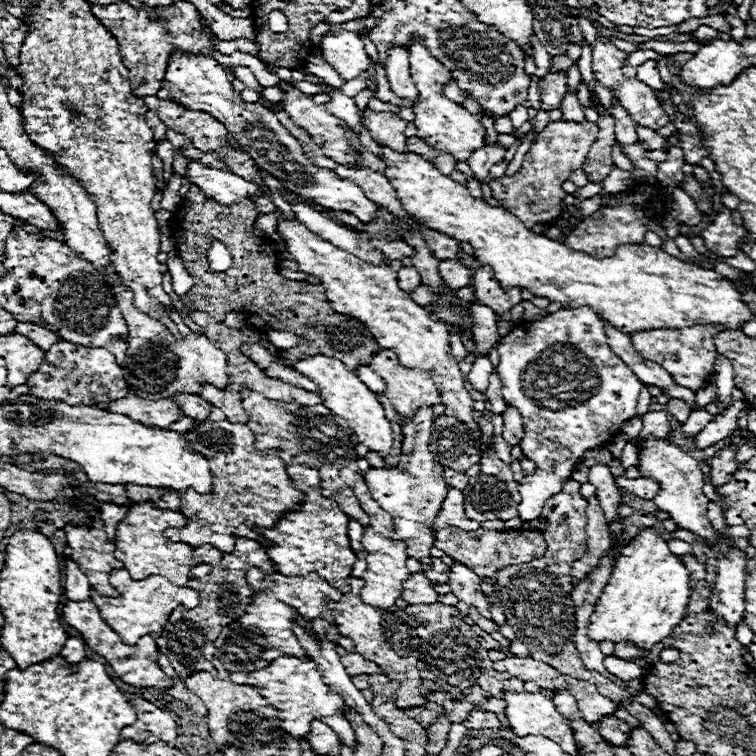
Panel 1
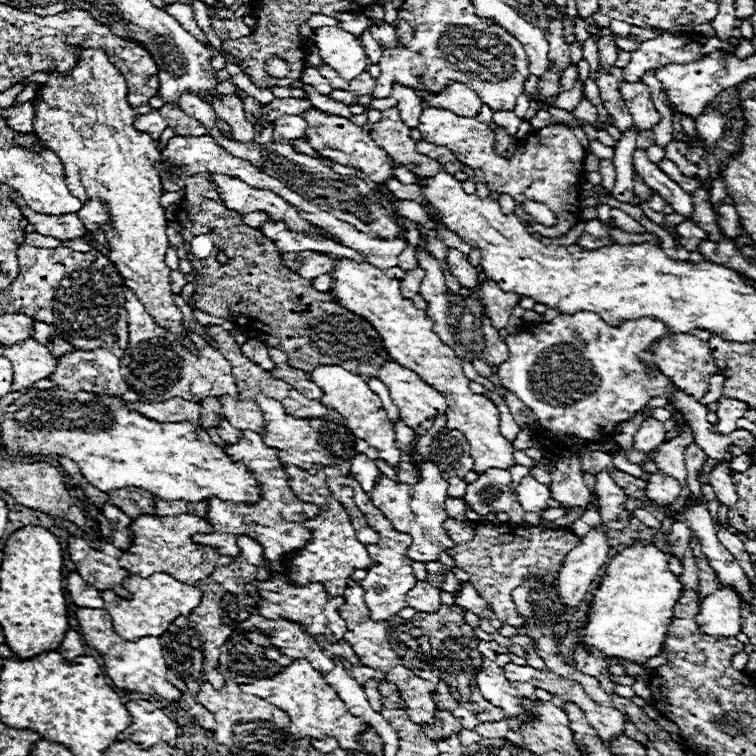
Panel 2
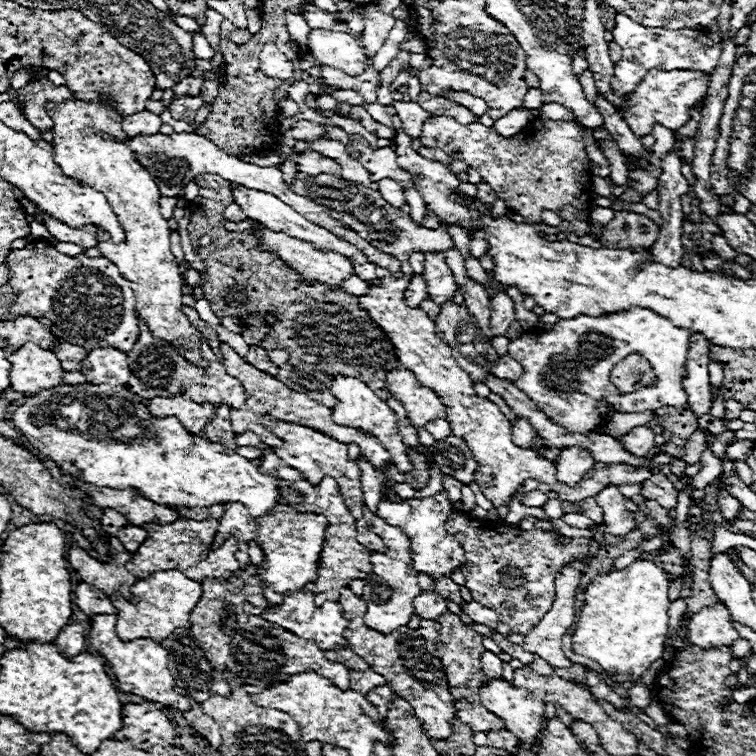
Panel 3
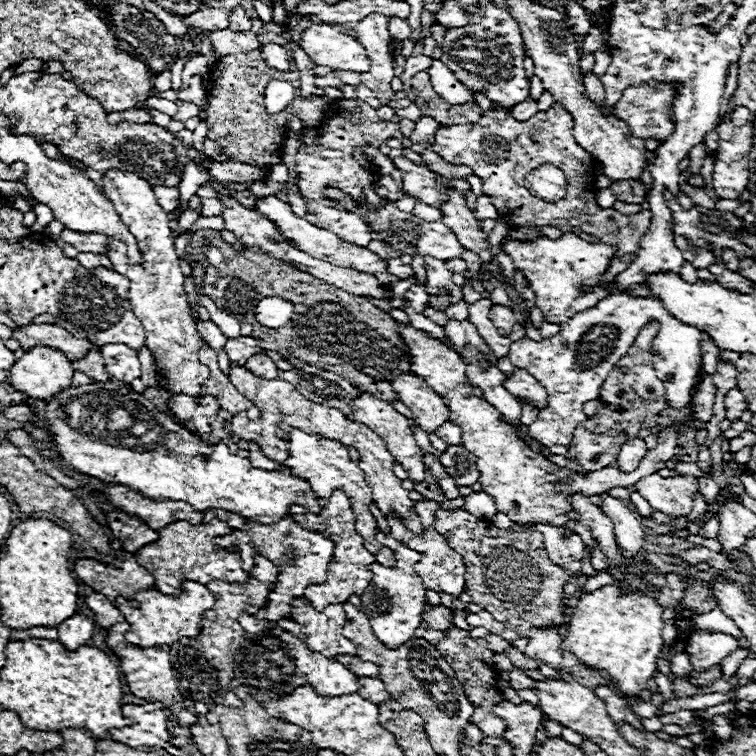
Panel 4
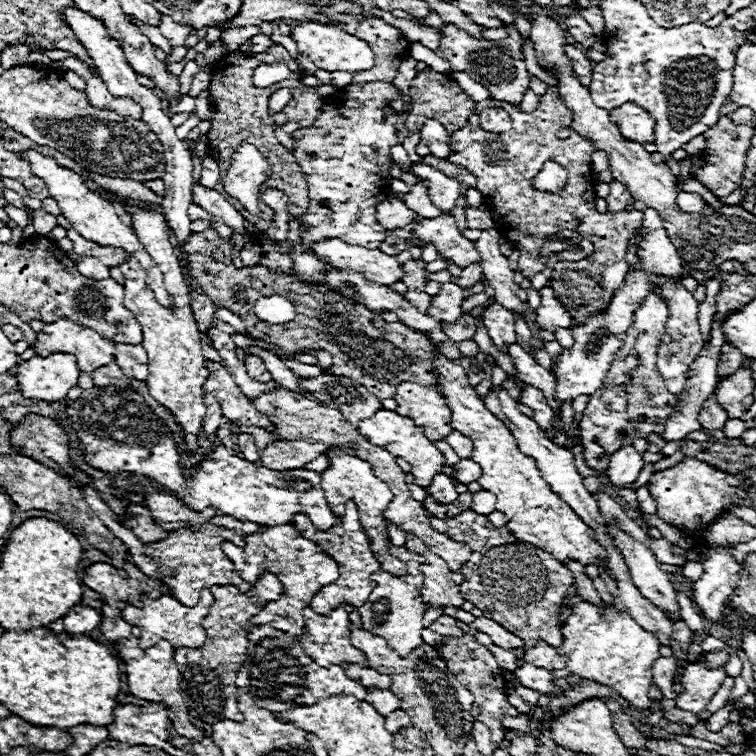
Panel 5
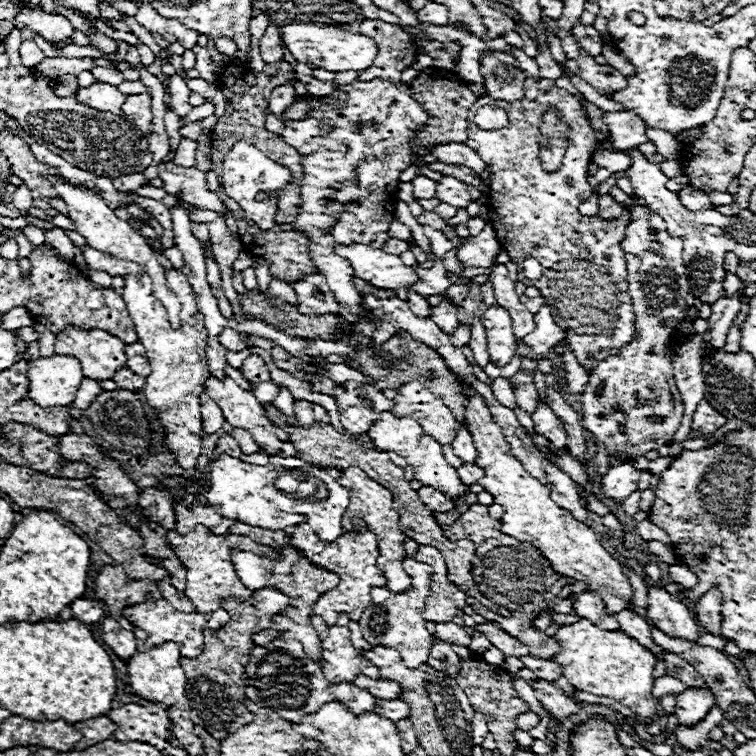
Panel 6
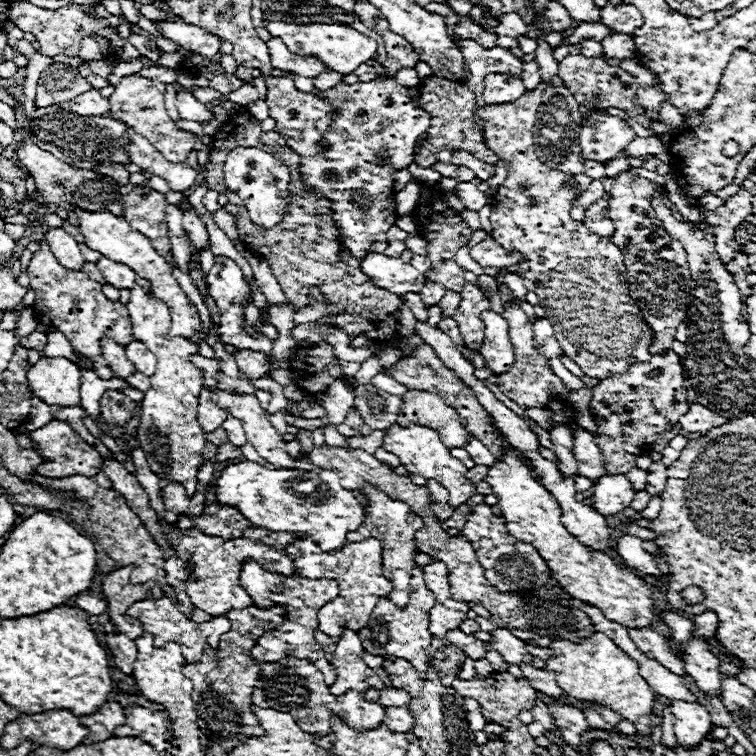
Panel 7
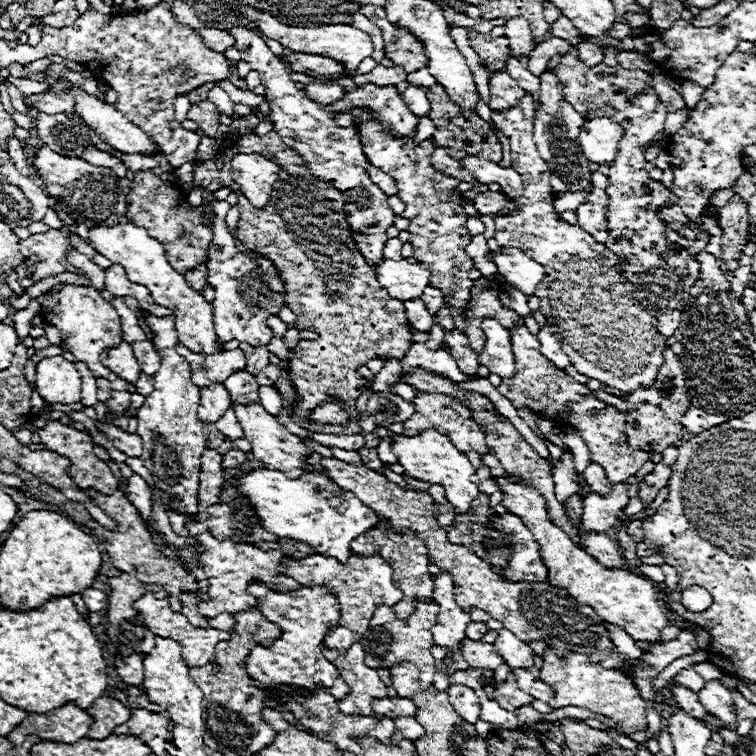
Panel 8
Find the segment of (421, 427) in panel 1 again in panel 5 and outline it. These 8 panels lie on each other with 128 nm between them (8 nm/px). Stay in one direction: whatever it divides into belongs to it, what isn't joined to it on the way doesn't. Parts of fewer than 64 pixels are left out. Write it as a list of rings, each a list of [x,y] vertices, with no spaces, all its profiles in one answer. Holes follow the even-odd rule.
[[[406,534],[404,546],[410,552],[416,552],[426,558],[426,562],[420,566],[420,570],[424,574],[424,590],[422,590],[424,604],[440,606],[440,608],[444,608],[446,604],[452,604],[452,606],[460,608],[464,602],[464,596],[460,594],[460,584],[462,584],[464,576],[460,572],[452,572],[446,566],[446,562],[440,556],[432,554],[420,538]]]

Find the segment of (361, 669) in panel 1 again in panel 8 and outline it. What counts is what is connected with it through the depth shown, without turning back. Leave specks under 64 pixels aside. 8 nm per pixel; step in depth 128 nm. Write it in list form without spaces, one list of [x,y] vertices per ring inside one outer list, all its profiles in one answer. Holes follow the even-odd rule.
[[[398,716],[394,718],[394,734],[398,736],[398,740],[418,740],[424,736],[424,728],[416,722],[414,716]]]

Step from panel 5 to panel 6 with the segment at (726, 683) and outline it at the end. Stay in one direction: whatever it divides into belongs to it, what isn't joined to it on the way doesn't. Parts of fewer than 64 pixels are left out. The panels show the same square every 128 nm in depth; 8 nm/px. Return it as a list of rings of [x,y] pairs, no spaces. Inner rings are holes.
[[[714,704],[708,712],[708,716],[704,716],[704,720],[700,720],[700,724],[694,726],[678,726],[676,728],[676,742],[682,744],[684,748],[696,750],[702,748],[708,742],[708,732],[722,722],[722,712],[718,708],[718,704]]]

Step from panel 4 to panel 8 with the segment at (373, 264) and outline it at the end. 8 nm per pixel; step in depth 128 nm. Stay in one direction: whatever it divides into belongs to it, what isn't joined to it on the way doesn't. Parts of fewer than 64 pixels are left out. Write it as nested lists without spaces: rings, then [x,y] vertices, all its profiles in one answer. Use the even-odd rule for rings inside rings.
[[[380,260],[374,266],[374,272],[380,286],[386,288],[392,298],[402,302],[420,298],[424,288],[430,284],[430,270],[420,264],[410,264],[408,260]]]

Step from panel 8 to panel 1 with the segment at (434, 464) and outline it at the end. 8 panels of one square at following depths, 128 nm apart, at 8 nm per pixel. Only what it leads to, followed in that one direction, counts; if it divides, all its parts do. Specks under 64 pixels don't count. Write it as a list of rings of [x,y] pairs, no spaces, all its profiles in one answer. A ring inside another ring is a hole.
[[[316,354],[316,356],[306,356],[298,362],[294,362],[292,368],[296,368],[296,372],[308,376],[312,382],[318,384],[318,394],[324,396],[324,400],[326,400],[324,406],[330,408],[342,420],[346,420],[346,424],[352,428],[352,432],[364,446],[368,446],[374,452],[380,452],[382,456],[390,454],[390,450],[394,446],[394,438],[392,438],[390,422],[384,416],[382,404],[376,400],[374,392],[370,392],[350,370],[344,368],[344,364],[340,360],[324,356],[324,354]]]

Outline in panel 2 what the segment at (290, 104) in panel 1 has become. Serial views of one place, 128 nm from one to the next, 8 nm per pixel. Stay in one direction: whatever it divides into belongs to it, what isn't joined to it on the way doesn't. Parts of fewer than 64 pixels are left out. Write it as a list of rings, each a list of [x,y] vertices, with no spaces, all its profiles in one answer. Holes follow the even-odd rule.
[[[310,108],[310,110],[302,112],[300,116],[308,122],[308,134],[306,136],[308,136],[310,146],[314,150],[318,150],[322,156],[332,158],[334,162],[338,162],[342,166],[362,170],[364,174],[370,176],[372,182],[378,182],[378,184],[382,184],[388,176],[392,176],[392,166],[390,166],[388,154],[382,148],[378,148],[376,142],[366,132],[362,132],[360,126],[356,126],[348,118],[322,112],[318,108]]]

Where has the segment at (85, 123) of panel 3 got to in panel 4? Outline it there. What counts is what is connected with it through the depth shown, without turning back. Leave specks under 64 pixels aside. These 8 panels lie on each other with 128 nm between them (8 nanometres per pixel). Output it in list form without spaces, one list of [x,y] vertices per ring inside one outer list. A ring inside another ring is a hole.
[[[110,168],[102,174],[102,186],[104,196],[108,196],[116,212],[120,212],[120,218],[134,234],[142,254],[142,264],[136,266],[138,270],[124,272],[128,274],[130,280],[134,280],[130,281],[128,298],[134,302],[148,302],[148,304],[132,304],[130,308],[142,322],[142,328],[146,332],[146,344],[152,350],[158,366],[164,370],[166,390],[172,396],[188,394],[192,398],[198,398],[200,388],[210,378],[210,370],[198,358],[198,352],[202,348],[202,336],[196,332],[196,324],[190,316],[188,296],[184,292],[184,274],[180,270],[174,240],[170,236],[172,234],[168,224],[170,218],[158,206],[152,186],[132,172]]]

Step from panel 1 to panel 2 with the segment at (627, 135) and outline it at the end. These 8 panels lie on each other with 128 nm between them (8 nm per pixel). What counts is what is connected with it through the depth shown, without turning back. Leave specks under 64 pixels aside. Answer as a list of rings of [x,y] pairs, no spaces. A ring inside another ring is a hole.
[[[612,68],[610,72],[606,70],[598,70],[598,88],[600,88],[600,98],[602,98],[602,104],[604,108],[608,110],[610,118],[612,118],[612,126],[618,128],[620,132],[626,132],[630,128],[634,128],[634,122],[632,122],[632,116],[620,96],[620,90],[618,90],[618,82],[622,80],[622,70],[620,68]]]

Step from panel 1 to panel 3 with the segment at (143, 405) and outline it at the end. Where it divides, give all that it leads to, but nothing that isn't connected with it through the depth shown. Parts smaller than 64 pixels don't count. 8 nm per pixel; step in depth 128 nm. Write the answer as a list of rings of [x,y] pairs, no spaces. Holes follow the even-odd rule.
[[[153,398],[148,410],[154,416],[176,416],[188,432],[202,432],[206,422],[214,418],[214,404],[196,404],[188,398]]]

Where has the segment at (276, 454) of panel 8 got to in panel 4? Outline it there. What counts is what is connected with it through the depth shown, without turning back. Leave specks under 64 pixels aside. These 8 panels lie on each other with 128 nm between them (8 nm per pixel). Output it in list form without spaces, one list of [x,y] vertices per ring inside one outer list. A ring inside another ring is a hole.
[[[210,346],[202,348],[202,362],[210,366],[210,378],[206,380],[206,386],[200,392],[202,396],[206,396],[206,394],[216,396],[216,400],[220,402],[220,406],[224,410],[228,410],[230,414],[238,414],[238,412],[250,410],[254,406],[252,400],[248,400],[244,394],[240,394],[236,390],[236,386],[228,380],[228,376],[218,368],[216,352]]]

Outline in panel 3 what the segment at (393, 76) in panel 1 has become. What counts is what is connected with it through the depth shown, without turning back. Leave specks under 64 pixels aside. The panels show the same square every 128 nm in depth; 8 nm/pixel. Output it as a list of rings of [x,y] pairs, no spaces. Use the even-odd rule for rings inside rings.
[[[394,100],[392,106],[396,108],[396,114],[402,122],[402,128],[408,132],[408,136],[418,138],[422,134],[422,124],[424,120],[430,118],[430,114],[418,104],[418,102],[402,102],[402,100]]]

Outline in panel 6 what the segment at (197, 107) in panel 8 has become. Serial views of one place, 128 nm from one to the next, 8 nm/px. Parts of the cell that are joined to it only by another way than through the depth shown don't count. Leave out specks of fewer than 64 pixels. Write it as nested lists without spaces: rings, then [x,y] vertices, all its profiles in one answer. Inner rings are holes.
[[[178,74],[166,76],[166,80],[168,80],[170,92],[172,92],[172,110],[174,110],[178,116],[186,116],[186,114],[192,110],[192,106],[188,104],[188,94],[190,94],[190,90],[188,90],[186,82],[184,82]]]

